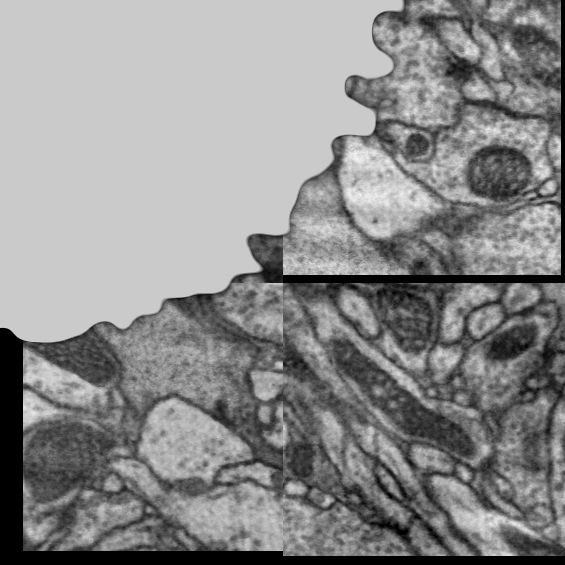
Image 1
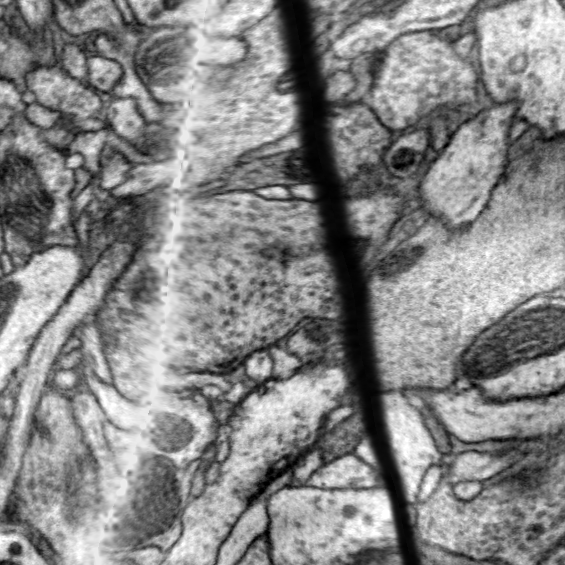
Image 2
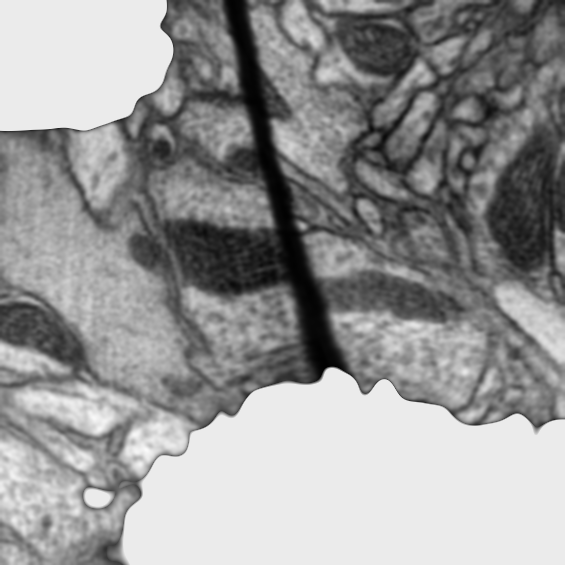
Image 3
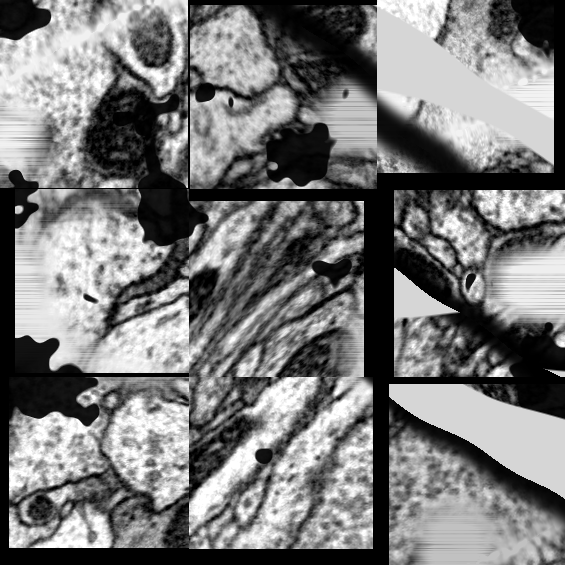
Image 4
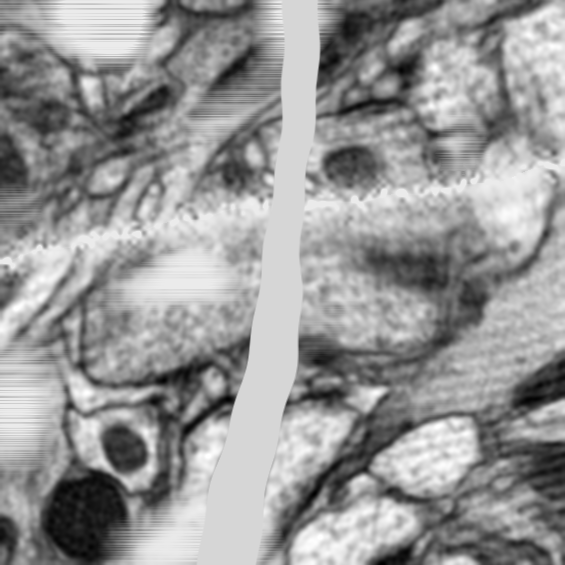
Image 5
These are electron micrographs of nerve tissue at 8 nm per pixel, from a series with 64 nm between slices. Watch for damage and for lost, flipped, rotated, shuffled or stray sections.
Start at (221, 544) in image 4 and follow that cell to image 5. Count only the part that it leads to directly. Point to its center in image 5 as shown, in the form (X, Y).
(85, 395)

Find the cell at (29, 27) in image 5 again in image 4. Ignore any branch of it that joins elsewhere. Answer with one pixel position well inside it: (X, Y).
(415, 221)

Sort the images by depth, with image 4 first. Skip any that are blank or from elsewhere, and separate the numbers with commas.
4, 1, 5, 2, 3

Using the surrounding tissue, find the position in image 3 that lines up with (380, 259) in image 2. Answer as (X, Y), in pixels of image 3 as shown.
(168, 254)

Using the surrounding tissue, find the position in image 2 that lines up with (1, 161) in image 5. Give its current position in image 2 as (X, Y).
(16, 183)

